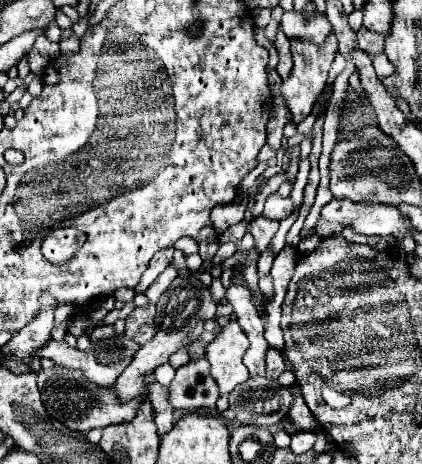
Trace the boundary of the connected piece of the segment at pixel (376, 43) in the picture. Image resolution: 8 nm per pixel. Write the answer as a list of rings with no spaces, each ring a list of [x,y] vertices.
[[[361,28],[357,32],[357,38],[359,38],[359,48],[363,52],[367,52],[369,56],[381,54],[385,50],[385,36],[383,34],[377,34],[377,32],[371,32],[367,28]]]

